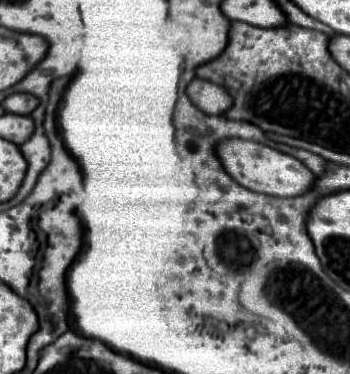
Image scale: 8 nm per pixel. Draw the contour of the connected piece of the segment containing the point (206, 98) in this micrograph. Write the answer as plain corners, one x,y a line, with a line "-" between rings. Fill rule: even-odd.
194,78
186,92
192,104
204,114
224,114
232,106
232,96
222,86
208,80

